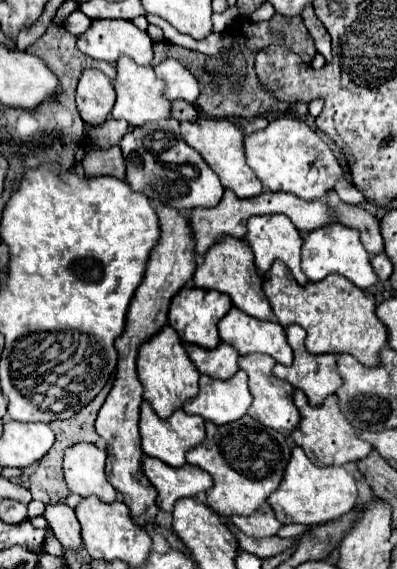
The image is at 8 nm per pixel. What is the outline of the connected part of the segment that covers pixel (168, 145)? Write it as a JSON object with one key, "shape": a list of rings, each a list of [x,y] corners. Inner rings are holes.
{"shape":[[[166,118],[160,122],[148,122],[130,130],[120,142],[126,160],[126,182],[132,190],[146,194],[150,200],[160,200],[178,210],[212,208],[220,202],[224,188],[216,172],[204,162],[204,158],[190,148],[180,136],[180,122]]]}

